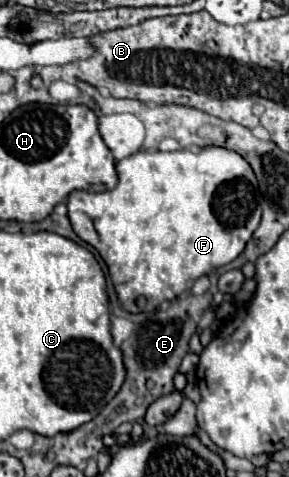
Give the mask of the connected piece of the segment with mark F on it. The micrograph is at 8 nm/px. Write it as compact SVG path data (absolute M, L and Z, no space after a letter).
M204 146L200 148L200 152L190 152L190 150L176 150L176 152L148 152L148 150L140 150L124 160L116 162L116 172L118 172L118 184L112 190L106 192L86 192L86 190L74 190L68 196L68 218L70 224L74 228L74 232L88 242L90 246L94 246L100 256L104 258L104 262L108 264L108 272L112 278L112 284L116 288L116 294L124 306L124 310L128 312L152 312L156 310L164 300L174 300L176 296L180 296L182 292L190 290L192 284L200 278L206 276L210 270L226 266L228 262L232 262L246 246L246 242L252 238L254 230L260 224L260 206L256 204L254 192L256 192L256 176L250 168L250 164L234 150L228 148L220 148L220 146Z

